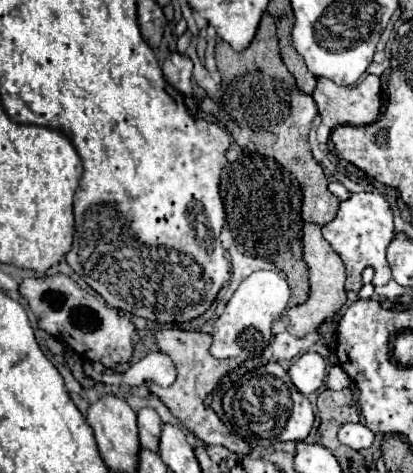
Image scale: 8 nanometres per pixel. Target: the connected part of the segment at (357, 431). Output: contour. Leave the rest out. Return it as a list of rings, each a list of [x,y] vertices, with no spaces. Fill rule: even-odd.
[[[346,423],[338,431],[338,439],[344,445],[348,445],[348,447],[352,447],[356,451],[362,451],[362,449],[368,449],[372,445],[374,433],[362,423]]]

